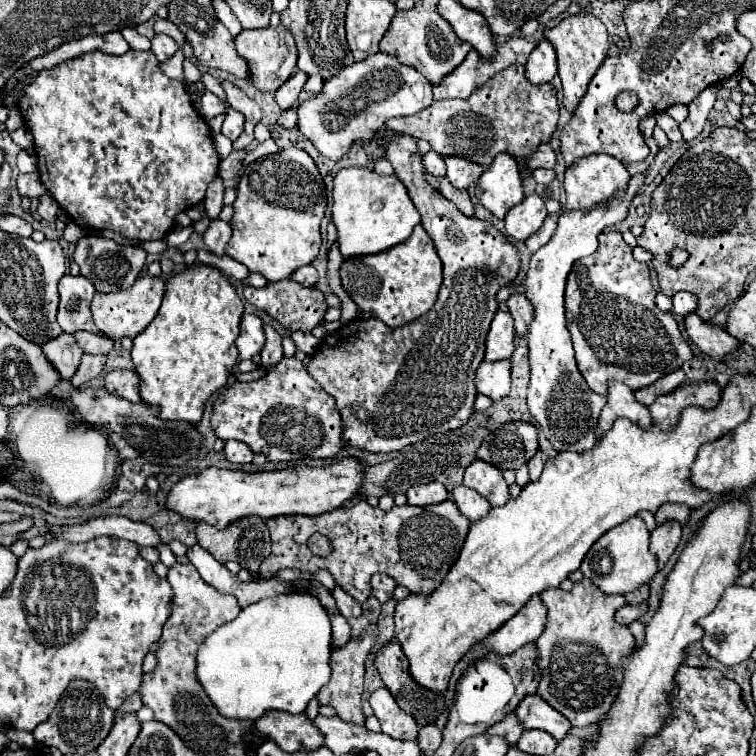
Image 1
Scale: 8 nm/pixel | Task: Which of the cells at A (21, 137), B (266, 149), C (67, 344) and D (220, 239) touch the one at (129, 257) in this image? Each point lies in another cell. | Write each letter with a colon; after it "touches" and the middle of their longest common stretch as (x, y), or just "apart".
A: apart
B: apart
C: apart
D: apart

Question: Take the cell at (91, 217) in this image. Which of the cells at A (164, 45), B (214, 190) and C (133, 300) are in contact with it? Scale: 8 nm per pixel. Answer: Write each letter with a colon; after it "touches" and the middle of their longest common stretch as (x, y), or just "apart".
A: touches (154, 55)
B: touches (207, 186)
C: apart

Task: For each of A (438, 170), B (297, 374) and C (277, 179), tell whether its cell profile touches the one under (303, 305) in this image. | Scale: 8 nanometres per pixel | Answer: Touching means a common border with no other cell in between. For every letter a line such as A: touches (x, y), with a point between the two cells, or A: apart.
A: apart
B: apart
C: touches (280, 279)

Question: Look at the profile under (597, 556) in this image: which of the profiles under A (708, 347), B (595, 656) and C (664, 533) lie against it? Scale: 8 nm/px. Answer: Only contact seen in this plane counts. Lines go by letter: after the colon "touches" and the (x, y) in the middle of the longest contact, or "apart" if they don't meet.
A: apart
B: touches (600, 589)
C: touches (651, 552)

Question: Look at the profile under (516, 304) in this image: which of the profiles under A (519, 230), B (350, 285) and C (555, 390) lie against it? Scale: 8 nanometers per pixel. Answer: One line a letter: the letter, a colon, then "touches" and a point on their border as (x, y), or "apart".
A: apart
B: apart
C: touches (534, 313)

